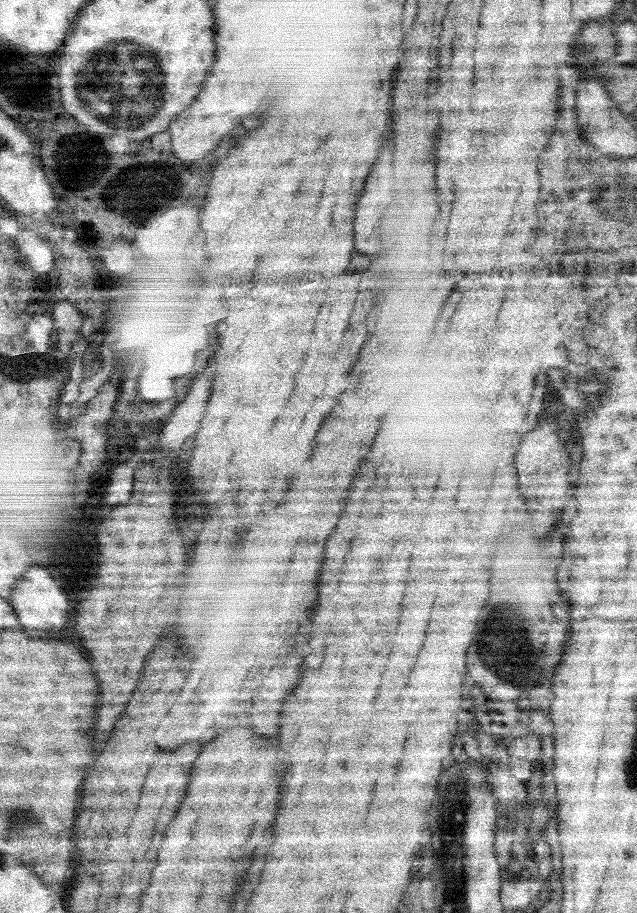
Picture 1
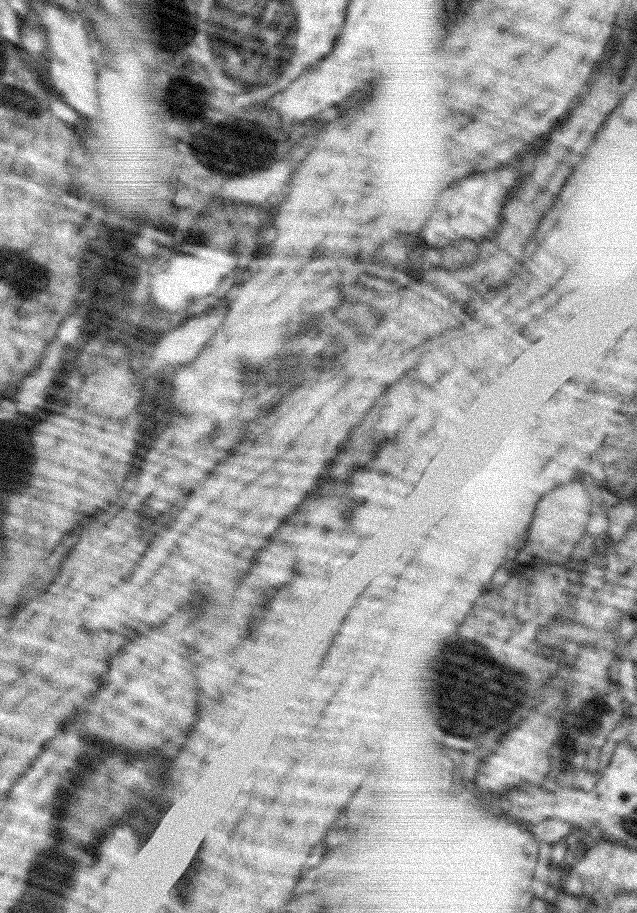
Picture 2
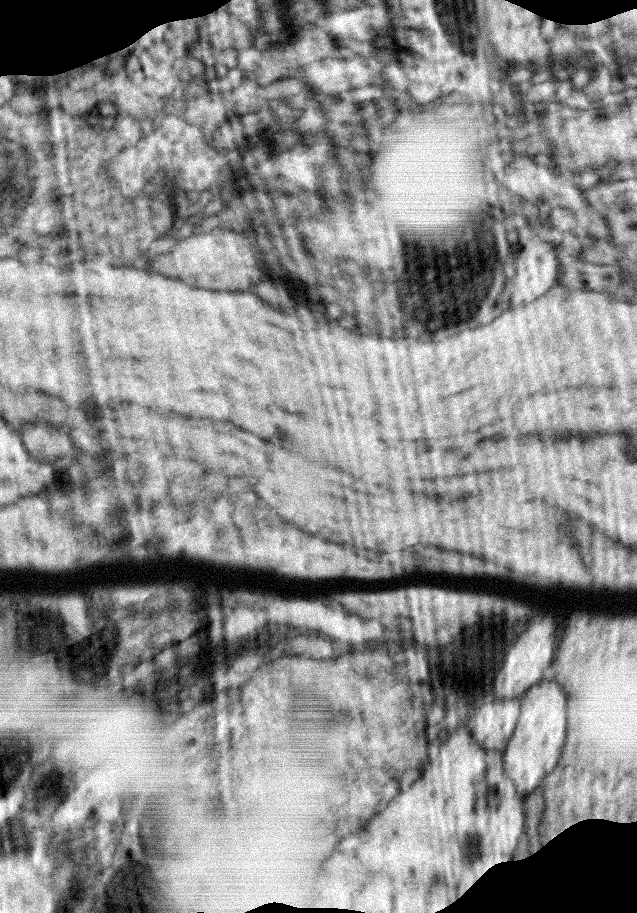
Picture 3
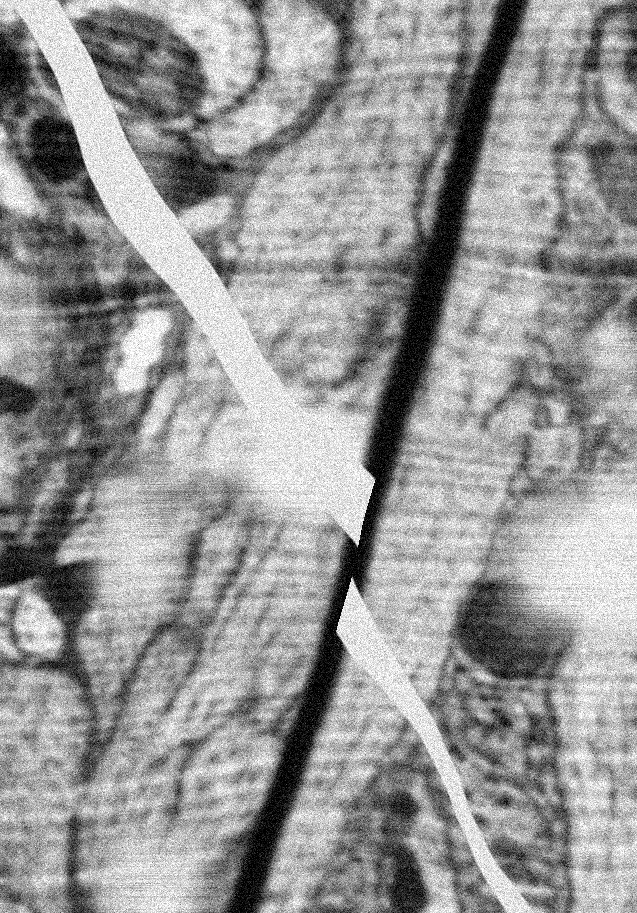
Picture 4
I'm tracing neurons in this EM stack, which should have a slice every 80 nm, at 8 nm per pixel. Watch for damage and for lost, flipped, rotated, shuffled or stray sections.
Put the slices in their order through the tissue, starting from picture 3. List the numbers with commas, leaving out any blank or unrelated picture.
3, 2, 4, 1

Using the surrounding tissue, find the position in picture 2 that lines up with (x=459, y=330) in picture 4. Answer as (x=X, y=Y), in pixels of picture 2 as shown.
(x=535, y=437)

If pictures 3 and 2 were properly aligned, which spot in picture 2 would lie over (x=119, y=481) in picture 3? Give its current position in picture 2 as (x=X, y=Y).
(x=397, y=272)

